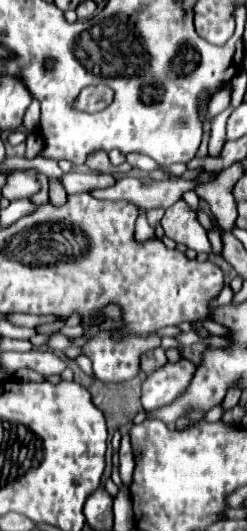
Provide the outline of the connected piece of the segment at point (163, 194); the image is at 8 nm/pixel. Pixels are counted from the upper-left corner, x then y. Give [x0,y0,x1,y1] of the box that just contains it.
[91,177,195,212]

